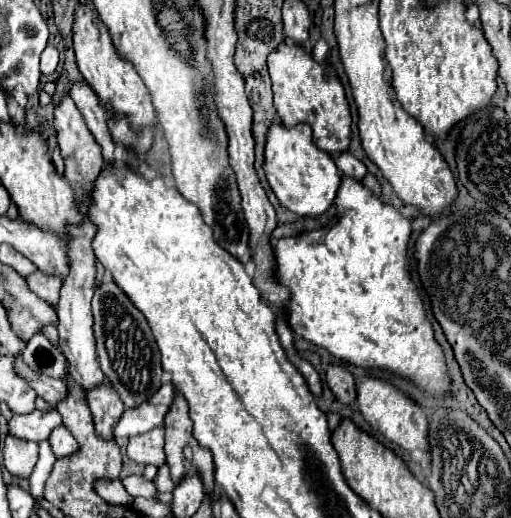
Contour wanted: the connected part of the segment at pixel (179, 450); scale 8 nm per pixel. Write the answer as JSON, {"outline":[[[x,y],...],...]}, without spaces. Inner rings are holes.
{"outline":[[[176,391],[172,407],[168,409],[168,415],[164,417],[164,427],[166,427],[166,447],[164,447],[164,451],[166,451],[166,463],[170,467],[172,481],[180,483],[180,479],[184,475],[188,475],[188,471],[200,471],[200,475],[204,479],[204,485],[206,485],[206,491],[212,491],[214,489],[212,453],[208,449],[200,447],[198,441],[194,439],[194,435],[192,435],[192,421],[188,417],[188,403],[186,403],[186,399],[184,399],[184,395],[180,391]]]}

